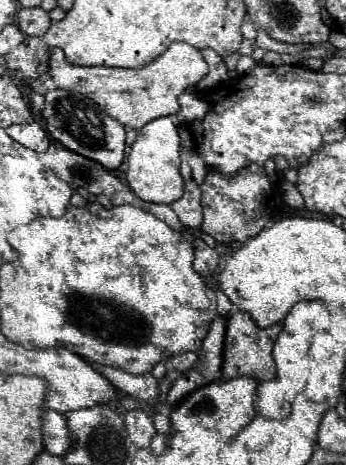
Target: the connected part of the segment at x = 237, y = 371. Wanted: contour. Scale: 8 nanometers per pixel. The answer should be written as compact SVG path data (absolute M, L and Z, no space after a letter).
M235 309L225 319L225 345L221 353L221 379L231 379L237 375L253 375L259 381L271 379L271 353L277 335L281 333L281 323L275 323L267 329L259 329L249 313Z

